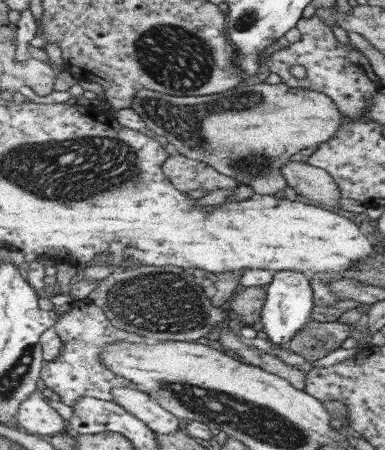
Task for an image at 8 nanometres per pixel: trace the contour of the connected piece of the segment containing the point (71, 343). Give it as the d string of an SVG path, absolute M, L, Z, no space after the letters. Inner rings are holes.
M89 299L75 301L74 308L58 318L54 328L64 341L64 345L58 359L53 362L47 361L45 364L42 371L42 380L45 386L58 394L64 404L74 406L83 396L115 401L113 394L115 388L140 390L140 386L135 382L121 378L119 374L110 370L103 362L101 354L109 346L119 342L144 344L147 339L145 336L120 330L111 323L103 308L96 306Z

